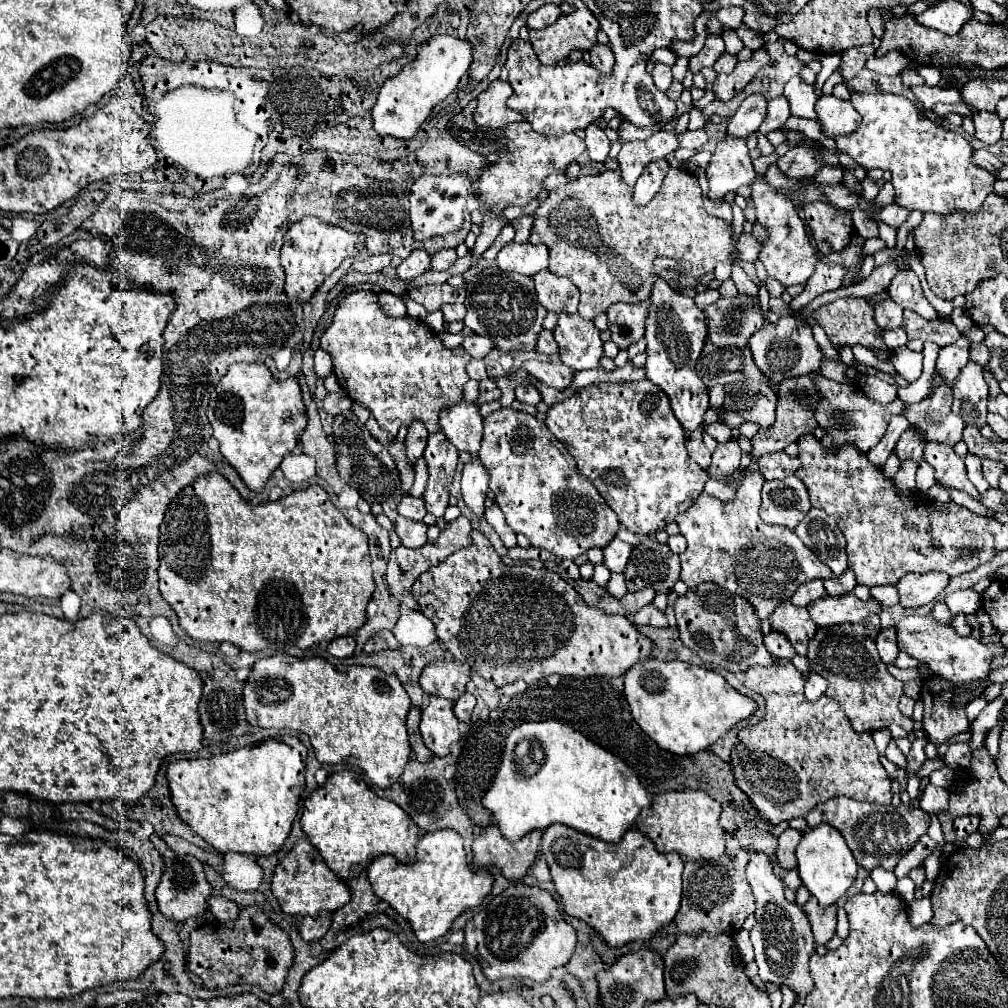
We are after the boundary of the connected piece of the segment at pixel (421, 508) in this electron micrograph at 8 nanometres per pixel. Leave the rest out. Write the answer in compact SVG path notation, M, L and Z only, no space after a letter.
M405 496L401 500L401 504L397 506L397 512L409 520L423 520L423 516L427 514L425 510L425 500L423 498L413 498L413 496Z

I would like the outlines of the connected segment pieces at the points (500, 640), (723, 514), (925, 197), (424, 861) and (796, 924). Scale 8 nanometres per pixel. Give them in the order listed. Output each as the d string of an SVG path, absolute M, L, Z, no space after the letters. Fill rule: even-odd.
M473 530L471 532L471 538L473 538L473 544L467 546L467 548L461 548L459 552L451 554L445 562L437 564L435 568L423 572L413 588L411 588L411 594L413 598L419 602L419 608L421 612L435 624L435 632L437 632L437 638L445 644L445 648L453 654L453 658L461 660L461 662L467 662L471 666L473 672L481 674L487 682L503 682L509 684L509 682L515 682L515 678L521 678L525 680L527 684L533 684L535 680L541 680L541 678L547 678L551 674L559 674L559 676L623 676L627 674L637 662L643 662L651 656L651 652L655 650L655 642L651 638L647 638L645 634L641 634L637 630L637 626L633 622L629 622L625 616L609 616L605 614L603 610L599 608L593 608L593 606L587 606L583 602L583 598L579 598L579 594L575 592L575 588L563 580L559 574L543 568L543 570L535 570L527 564L517 564L517 566L507 566L501 562L499 554L495 552L495 548L491 546L489 538L485 538L485 534L481 530Z
M749 472L733 500L721 502L705 492L693 506L679 514L675 522L687 538L687 550L681 558L681 580L695 588L701 582L715 582L721 588L743 594L759 610L759 618L767 618L779 602L791 598L799 584L813 578L831 578L833 572L785 526L769 526L759 518L761 486L765 478L761 472Z
M853 94L851 98L853 108L861 114L861 126L851 132L835 138L837 148L851 156L859 166L865 170L881 168L891 172L891 180L895 186L895 198L897 204L907 210L921 210L921 212L937 212L937 214L949 214L953 210L965 210L965 212L977 212L983 204L985 196L993 192L993 174L987 170L979 170L971 162L971 146L959 132L951 132L945 128L935 126L931 120L927 120L911 100L905 96L895 94Z
M437 830L423 836L417 844L415 864L401 864L391 856L379 856L371 862L367 874L375 894L411 922L421 942L441 938L461 912L483 902L495 882L489 872L471 870L467 866L463 838L455 830Z
M749 850L749 866L747 866L747 880L753 888L757 910L755 918L757 924L751 930L751 942L755 948L755 962L759 966L759 978L763 982L773 982L777 986L785 984L801 998L811 990L811 976L809 976L809 956L815 952L815 940L811 932L811 924L807 922L805 912L783 896L783 882L775 878L773 868L763 854Z

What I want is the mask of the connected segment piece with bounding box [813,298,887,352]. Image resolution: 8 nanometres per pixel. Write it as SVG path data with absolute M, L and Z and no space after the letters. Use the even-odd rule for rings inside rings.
M843 298L843 300L835 300L831 304L825 304L825 306L817 308L813 312L813 316L815 316L817 324L821 324L825 328L825 332L829 336L833 336L833 338L835 336L841 336L843 330L849 330L849 346L853 346L853 344L865 344L865 348L869 348L873 352L877 352L877 350L887 352L887 346L885 346L883 336L881 336L883 330L877 326L877 322L873 318L873 306L867 300L863 300L863 298Z

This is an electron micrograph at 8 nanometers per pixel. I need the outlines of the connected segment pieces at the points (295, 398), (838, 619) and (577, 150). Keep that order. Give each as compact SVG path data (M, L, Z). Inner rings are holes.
M231 364L227 374L213 388L207 406L207 418L213 428L213 438L219 442L219 452L231 462L231 466L235 466L249 490L255 492L259 492L265 486L269 474L275 468L279 468L285 454L293 452L293 448L299 442L299 436L307 428L307 410L303 404L299 380L277 380L265 364Z
M847 592L843 596L827 594L819 600L813 600L807 610L819 628L831 628L845 622L861 622L873 614L881 614L883 606L875 598L859 600L853 592Z
M511 122L505 128L505 138L507 138L507 146L503 150L497 152L497 160L489 162L485 168L481 168L479 172L479 194L475 196L477 204L479 204L479 212L483 214L483 224L481 224L481 234L477 236L475 248L471 250L473 254L473 262L471 266L477 264L477 260L481 258L481 254L493 244L493 238L501 232L503 226L507 226L505 218L503 218L503 210L501 212L493 212L497 204L505 204L507 206L527 206L529 202L537 200L539 192L543 190L543 180L553 174L553 172L563 172L571 162L577 160L577 156L581 156L585 152L585 142L579 140L573 132L571 134L563 134L559 138L553 136L543 136L533 132L529 122Z

